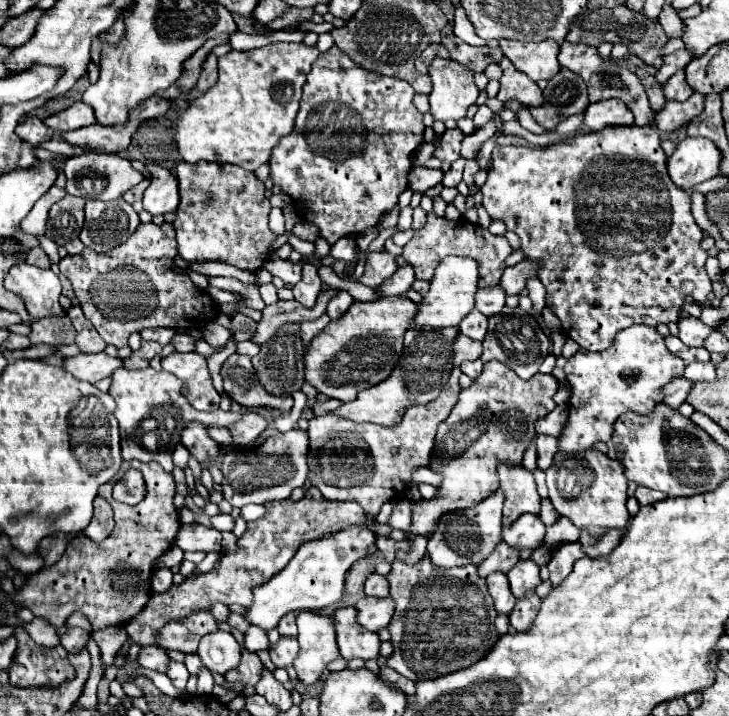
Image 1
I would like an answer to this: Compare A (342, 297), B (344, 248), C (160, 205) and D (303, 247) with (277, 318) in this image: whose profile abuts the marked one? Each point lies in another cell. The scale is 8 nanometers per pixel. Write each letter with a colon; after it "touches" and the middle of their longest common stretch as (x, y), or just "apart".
A: touches (329, 300)
B: apart
C: apart
D: apart

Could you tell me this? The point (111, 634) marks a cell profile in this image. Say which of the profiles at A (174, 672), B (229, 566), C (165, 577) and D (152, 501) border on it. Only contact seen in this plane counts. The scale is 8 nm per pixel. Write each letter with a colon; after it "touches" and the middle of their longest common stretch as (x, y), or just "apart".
A: apart
B: touches (126, 632)
C: apart
D: touches (112, 625)

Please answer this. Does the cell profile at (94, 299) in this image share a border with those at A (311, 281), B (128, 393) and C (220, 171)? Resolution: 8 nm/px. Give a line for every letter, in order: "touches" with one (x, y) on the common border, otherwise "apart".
A: apart
B: apart
C: touches (176, 239)

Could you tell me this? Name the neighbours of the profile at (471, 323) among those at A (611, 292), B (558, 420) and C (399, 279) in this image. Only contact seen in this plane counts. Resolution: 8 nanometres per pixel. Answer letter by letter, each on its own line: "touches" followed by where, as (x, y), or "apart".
A: apart
B: apart
C: apart

